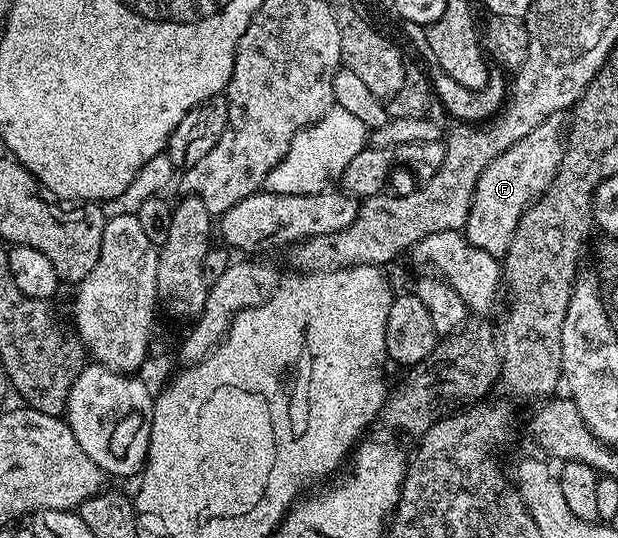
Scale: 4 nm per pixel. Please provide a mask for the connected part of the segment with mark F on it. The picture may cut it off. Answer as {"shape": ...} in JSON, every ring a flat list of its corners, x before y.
{"shape":[[553,114,544,120,524,140,512,144,508,152,500,152,480,176,474,189,472,204,464,227,464,237,476,248,495,256,505,255,508,244,520,224,520,216,534,199,546,193,550,181,560,168,564,149,564,135,568,122,562,114]]}

